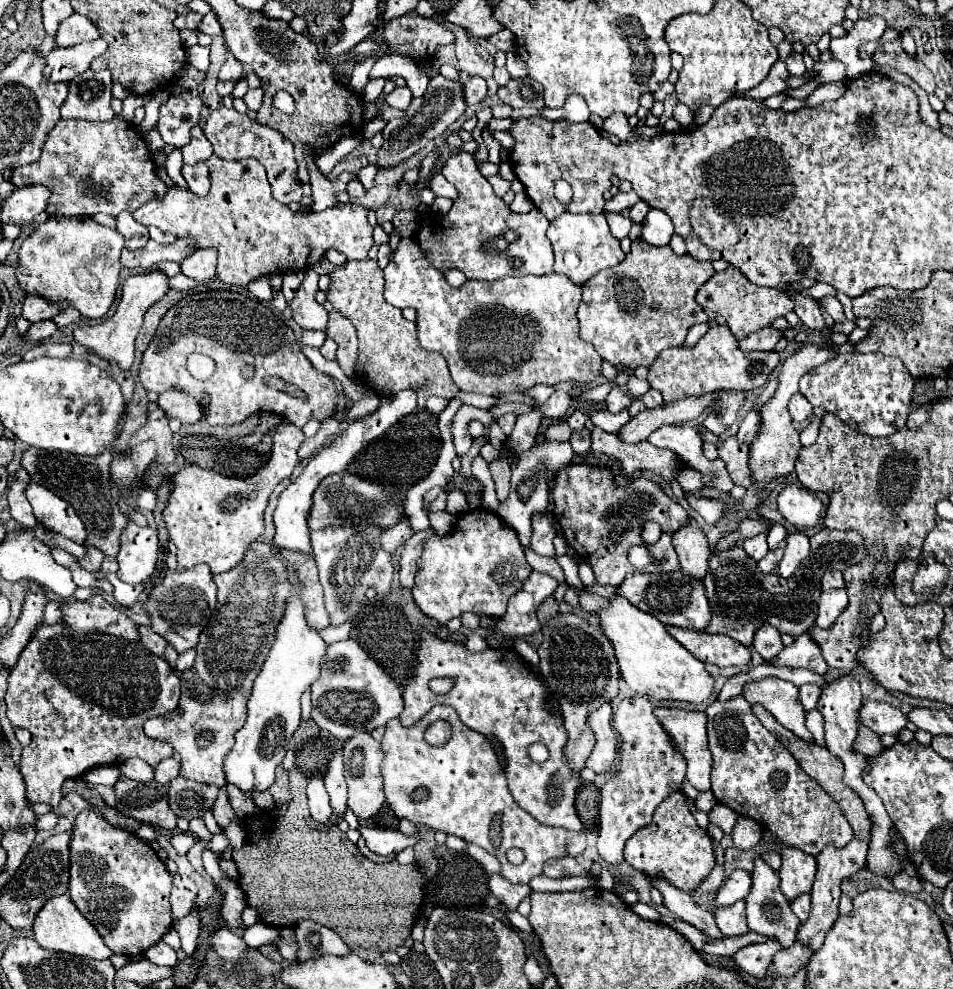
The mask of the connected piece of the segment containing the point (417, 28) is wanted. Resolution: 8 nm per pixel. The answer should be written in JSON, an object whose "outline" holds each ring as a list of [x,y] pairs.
{"outline":[[[411,11],[403,17],[387,21],[383,25],[383,39],[387,43],[387,55],[423,59],[431,57],[437,47],[453,43],[455,35],[437,25],[433,19],[419,17],[415,11]]]}

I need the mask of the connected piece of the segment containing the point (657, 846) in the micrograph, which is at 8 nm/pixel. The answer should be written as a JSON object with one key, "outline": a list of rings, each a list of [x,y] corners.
{"outline":[[[683,791],[671,793],[655,811],[653,821],[637,831],[625,847],[625,861],[651,879],[667,879],[673,887],[691,893],[699,887],[699,883],[713,871],[715,855],[713,843],[707,831],[703,831],[687,803],[687,795]]]}

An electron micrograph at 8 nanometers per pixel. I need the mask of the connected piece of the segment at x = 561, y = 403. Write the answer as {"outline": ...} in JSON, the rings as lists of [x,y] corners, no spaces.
{"outline":[[[553,391],[553,395],[545,403],[535,405],[535,409],[539,409],[543,413],[543,417],[563,419],[569,405],[571,405],[571,397],[565,391]]]}

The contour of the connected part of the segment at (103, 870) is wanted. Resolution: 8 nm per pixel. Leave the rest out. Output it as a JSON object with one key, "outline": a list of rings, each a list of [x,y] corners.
{"outline":[[[95,811],[77,815],[71,839],[69,895],[113,953],[139,957],[171,929],[171,885],[171,873],[149,843],[109,825]]]}

